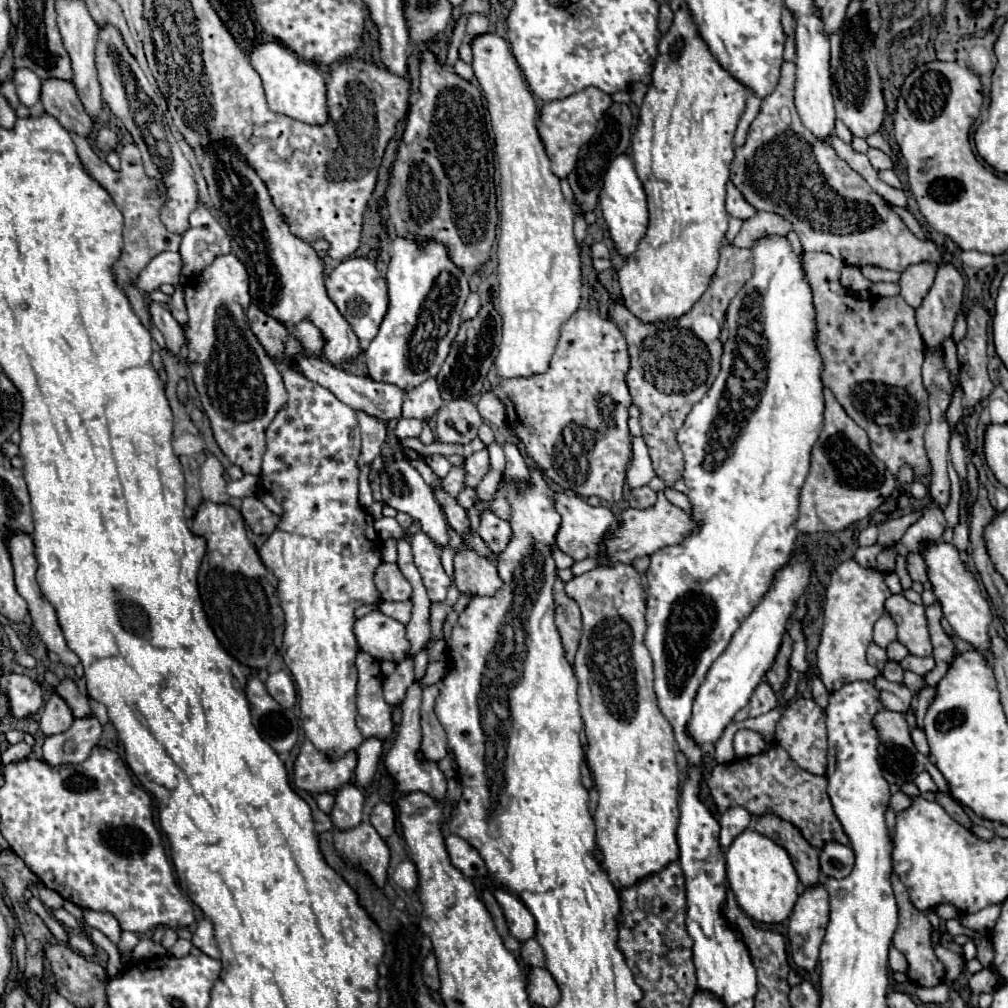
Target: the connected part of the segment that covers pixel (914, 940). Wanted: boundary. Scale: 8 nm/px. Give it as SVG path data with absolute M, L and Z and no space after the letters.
M892 876L892 890L894 890L894 896L896 896L896 902L898 902L898 928L894 932L894 946L906 956L908 960L908 978L910 982L914 982L916 986L938 986L942 980L944 980L944 964L936 958L934 950L932 950L932 924L928 922L926 914L916 910L908 898L908 892L906 892L906 886L900 882L898 876Z

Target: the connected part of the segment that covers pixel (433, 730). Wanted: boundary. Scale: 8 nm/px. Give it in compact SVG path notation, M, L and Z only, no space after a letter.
M436 686L422 688L422 752L428 760L442 760L446 756L446 732L434 714L434 700L438 698Z

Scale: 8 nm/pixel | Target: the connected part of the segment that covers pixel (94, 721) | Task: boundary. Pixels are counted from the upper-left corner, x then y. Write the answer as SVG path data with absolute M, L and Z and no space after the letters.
M94 714L86 718L76 718L66 732L46 738L42 746L44 760L50 762L52 766L84 762L90 750L98 744L100 736L102 736L102 724Z

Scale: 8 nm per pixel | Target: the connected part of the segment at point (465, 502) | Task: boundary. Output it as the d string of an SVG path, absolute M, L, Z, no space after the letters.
M462 490L458 496L456 496L456 502L468 512L472 506L474 506L474 502L476 502L478 498L476 498L476 490Z

